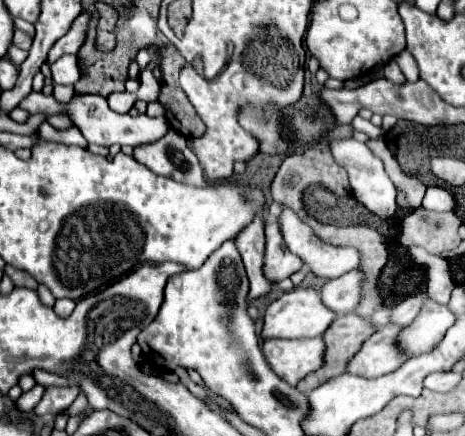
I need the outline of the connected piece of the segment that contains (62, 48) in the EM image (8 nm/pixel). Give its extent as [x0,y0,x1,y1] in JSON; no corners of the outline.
[47,19,85,63]

